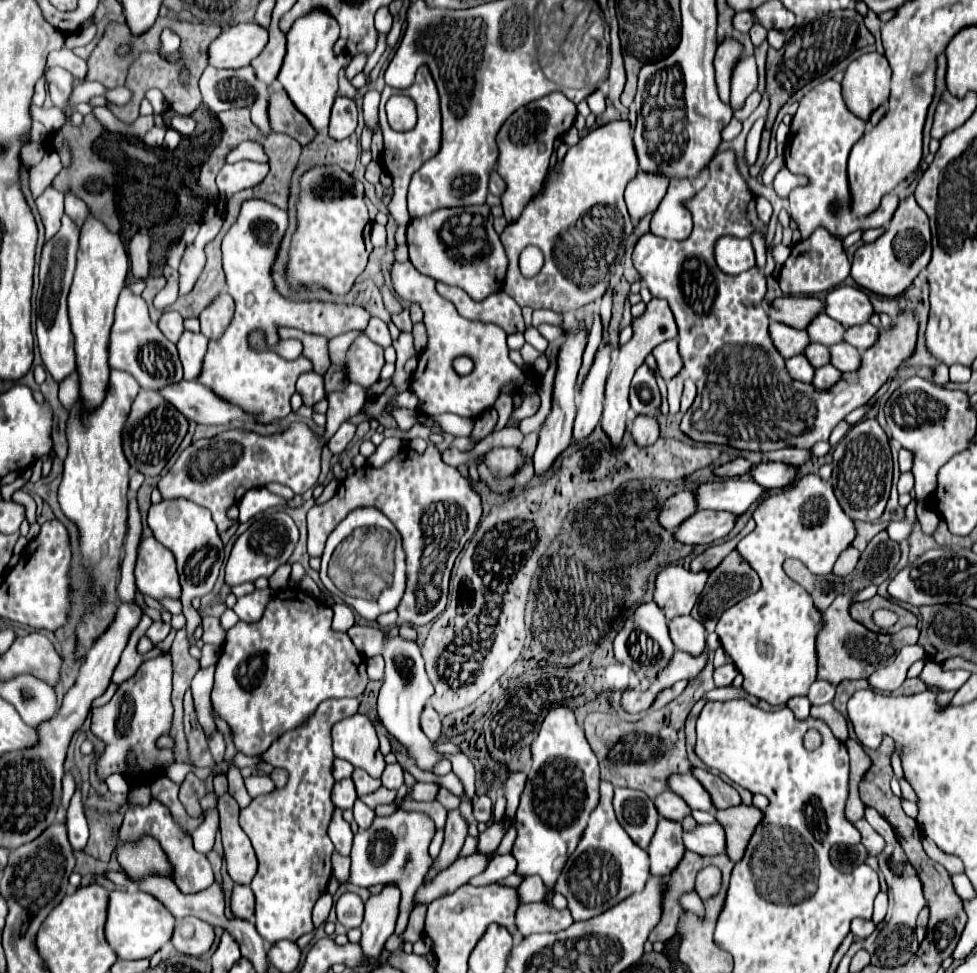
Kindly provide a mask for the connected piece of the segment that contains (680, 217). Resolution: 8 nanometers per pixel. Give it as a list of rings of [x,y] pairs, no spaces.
[[[704,168],[696,178],[688,180],[672,180],[666,196],[650,221],[650,232],[662,238],[688,238],[692,232],[692,216],[682,206],[682,200],[694,196],[702,186],[706,186],[710,178],[708,168]]]

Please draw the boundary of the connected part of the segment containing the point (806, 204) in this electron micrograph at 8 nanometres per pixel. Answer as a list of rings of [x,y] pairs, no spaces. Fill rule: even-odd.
[[[826,80],[814,86],[800,100],[798,112],[792,118],[792,126],[790,126],[790,134],[786,142],[788,146],[784,150],[784,160],[790,172],[800,172],[808,176],[810,180],[806,188],[796,188],[788,196],[788,202],[790,202],[788,214],[796,222],[802,238],[808,238],[816,228],[826,228],[830,236],[844,240],[848,234],[856,230],[880,228],[890,222],[894,210],[898,208],[898,200],[900,200],[894,192],[886,194],[880,206],[864,218],[852,212],[852,194],[848,186],[846,162],[848,162],[850,148],[856,144],[856,140],[862,138],[864,130],[866,130],[866,120],[858,118],[856,114],[848,110],[842,98],[840,82]]]

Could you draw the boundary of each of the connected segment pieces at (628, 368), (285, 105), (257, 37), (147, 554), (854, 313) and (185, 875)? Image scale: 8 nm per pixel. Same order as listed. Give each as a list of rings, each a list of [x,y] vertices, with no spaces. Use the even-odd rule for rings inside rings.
[[[652,298],[644,310],[642,316],[634,318],[632,320],[632,338],[628,344],[620,346],[618,348],[618,354],[616,354],[616,360],[612,364],[612,370],[610,370],[610,376],[608,376],[608,382],[606,382],[606,398],[604,398],[604,414],[602,414],[602,428],[604,432],[610,436],[612,444],[618,446],[622,436],[624,436],[624,430],[626,430],[626,414],[630,410],[630,404],[628,404],[628,388],[630,388],[630,380],[636,372],[638,366],[644,364],[644,358],[662,342],[666,340],[672,340],[678,336],[678,326],[676,326],[676,320],[674,320],[674,314],[668,306],[666,300],[660,300],[660,298]]]
[[[274,90],[268,98],[268,120],[274,132],[282,132],[306,146],[316,134],[310,122],[294,108],[284,90]]]
[[[234,24],[208,46],[208,66],[214,68],[244,68],[266,46],[268,30],[250,24]]]
[[[154,536],[140,540],[134,576],[142,594],[148,594],[156,600],[164,596],[180,598],[176,560],[166,546],[154,540]]]
[[[838,286],[824,298],[824,312],[844,326],[854,326],[868,322],[874,308],[860,288]]]
[[[152,800],[148,806],[130,806],[130,810],[126,812],[124,816],[124,822],[122,822],[122,828],[120,828],[120,836],[122,840],[138,840],[140,836],[152,836],[154,840],[158,840],[160,848],[164,850],[168,862],[170,862],[170,868],[174,870],[170,876],[172,876],[172,882],[184,892],[184,894],[196,894],[200,890],[206,890],[208,886],[214,884],[214,874],[212,874],[212,866],[208,862],[208,858],[204,854],[198,854],[192,846],[192,836],[182,832],[180,826],[174,822],[170,810]]]

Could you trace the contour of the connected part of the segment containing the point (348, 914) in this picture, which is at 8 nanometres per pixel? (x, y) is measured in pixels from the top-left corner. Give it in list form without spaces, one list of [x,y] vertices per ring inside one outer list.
[[[344,892],[336,902],[336,914],[338,922],[346,928],[360,928],[362,914],[364,914],[364,902],[358,894]]]

